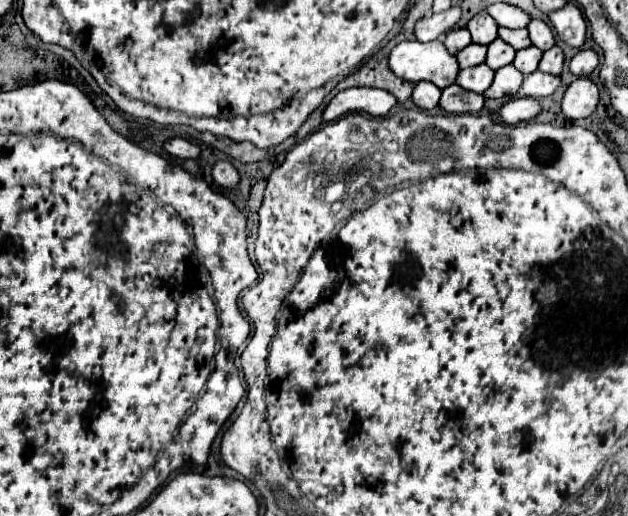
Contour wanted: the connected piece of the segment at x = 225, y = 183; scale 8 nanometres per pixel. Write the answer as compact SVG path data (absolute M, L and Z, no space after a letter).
M219 160L215 166L213 166L213 180L223 186L223 188L233 188L237 186L239 182L239 172L233 168L231 162L227 160Z

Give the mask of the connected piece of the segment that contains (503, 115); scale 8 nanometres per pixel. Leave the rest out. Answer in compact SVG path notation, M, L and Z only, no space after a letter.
M511 98L497 110L497 114L505 124L515 126L519 122L527 122L527 120L535 118L539 114L539 110L541 110L541 106L533 98Z

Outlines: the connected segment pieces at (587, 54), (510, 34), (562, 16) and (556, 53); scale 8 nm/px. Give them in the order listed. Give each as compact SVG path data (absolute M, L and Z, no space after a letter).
M579 50L571 62L569 62L569 68L575 76L587 76L595 70L595 66L599 64L599 58L593 50Z
M499 28L499 38L501 38L501 40L505 40L507 44L511 44L515 50L531 46L531 40L529 40L529 34L527 34L527 30L525 30L525 28L519 28L519 30Z
M567 2L561 10L555 10L549 14L549 20L557 32L557 36L569 44L571 48L579 48L583 42L585 42L585 20L583 20L583 14L581 10Z
M555 44L553 48L549 48L549 50L543 52L543 58L539 62L539 70L547 72L547 74L553 74L553 76L559 76L561 68L563 68L563 52Z

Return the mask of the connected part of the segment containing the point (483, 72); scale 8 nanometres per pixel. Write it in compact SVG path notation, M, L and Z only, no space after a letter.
M477 64L473 68L463 68L457 74L455 84L469 90L469 92L485 92L493 82L493 70L487 64Z

